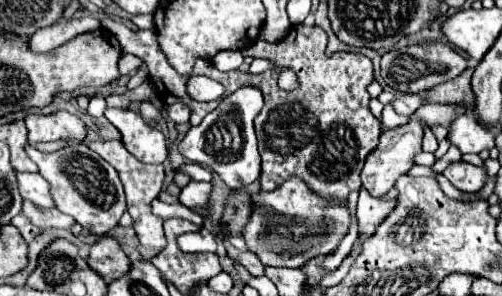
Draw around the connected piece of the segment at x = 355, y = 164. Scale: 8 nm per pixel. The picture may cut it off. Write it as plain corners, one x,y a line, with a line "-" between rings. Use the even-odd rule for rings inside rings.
297,24
289,30
289,34
281,42
255,40
251,46
243,50
243,54
253,56
253,58
269,58
277,66
291,66
297,72
297,78
301,82
301,86
295,92
281,90
277,86
277,74
271,70
263,74
251,74
251,72
241,72
241,70
219,72
205,58
195,60
193,74
203,74
203,76
209,76
221,82
227,94
235,92
239,86
245,86
245,84
253,84
263,90
265,106
261,114
255,118
259,154
263,160
261,178
259,178
263,192
271,192
279,188
285,180
295,176
295,178
301,178
315,194
325,194
325,196
337,198
341,204
347,204
349,194
361,188
361,170
363,170
365,156
373,150
373,146
377,146
377,138
381,132
379,120
369,110
371,96
367,92
367,86
373,82
373,62
365,54
357,54
357,52
335,52
327,56
325,46
327,46
327,34
323,32
323,28

